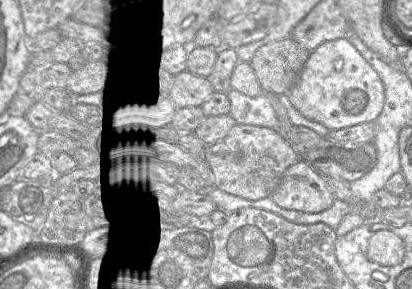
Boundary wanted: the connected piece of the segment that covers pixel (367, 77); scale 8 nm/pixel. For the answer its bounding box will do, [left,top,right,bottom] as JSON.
[288,38,385,130]

